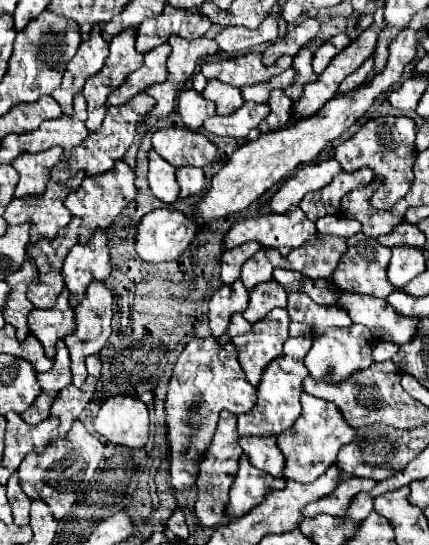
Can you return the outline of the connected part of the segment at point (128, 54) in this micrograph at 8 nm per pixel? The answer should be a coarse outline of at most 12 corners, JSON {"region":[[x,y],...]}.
{"region":[[135,27],[111,39],[111,55],[83,87],[89,131],[101,127],[109,93],[143,65]]}

